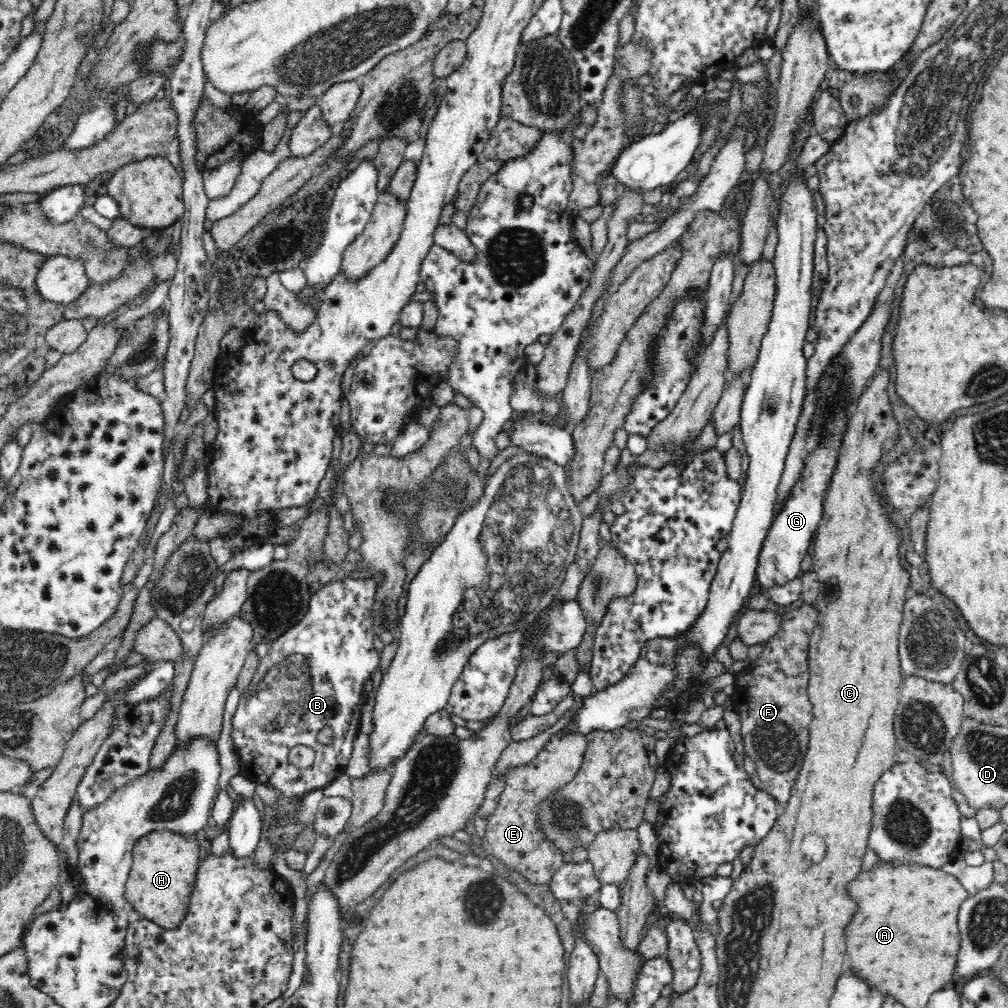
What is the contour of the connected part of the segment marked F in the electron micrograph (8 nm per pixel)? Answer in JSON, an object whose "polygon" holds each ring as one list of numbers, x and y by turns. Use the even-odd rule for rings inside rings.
{"polygon":[[799,603,794,607,790,607,783,614,783,624,780,627,778,633,775,637,772,637,770,640,766,641,764,644,764,651,745,671,735,674,735,690,731,695,732,698,732,710,738,713,740,717,740,735,743,738,743,744,745,746,744,754,749,757,749,759,754,763,755,770,758,772,758,776,762,783,764,783,764,791,774,799,779,804,788,802,791,796,791,789,798,777,798,772,802,767,803,756,807,750,808,740,809,740,809,724,813,719,813,704,807,696,807,688,809,683,809,662,808,662,808,653,809,653,809,640,811,634,814,632,814,629,817,625,818,618,818,609,813,605,806,605]]}

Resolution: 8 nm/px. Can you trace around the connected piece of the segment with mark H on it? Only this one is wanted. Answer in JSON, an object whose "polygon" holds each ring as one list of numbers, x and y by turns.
{"polygon":[[162,830,140,838,131,851,133,863,125,886,125,897,132,905,134,914,164,930,171,931,180,926,188,911,192,880,200,862,199,844,193,838,178,837]]}

